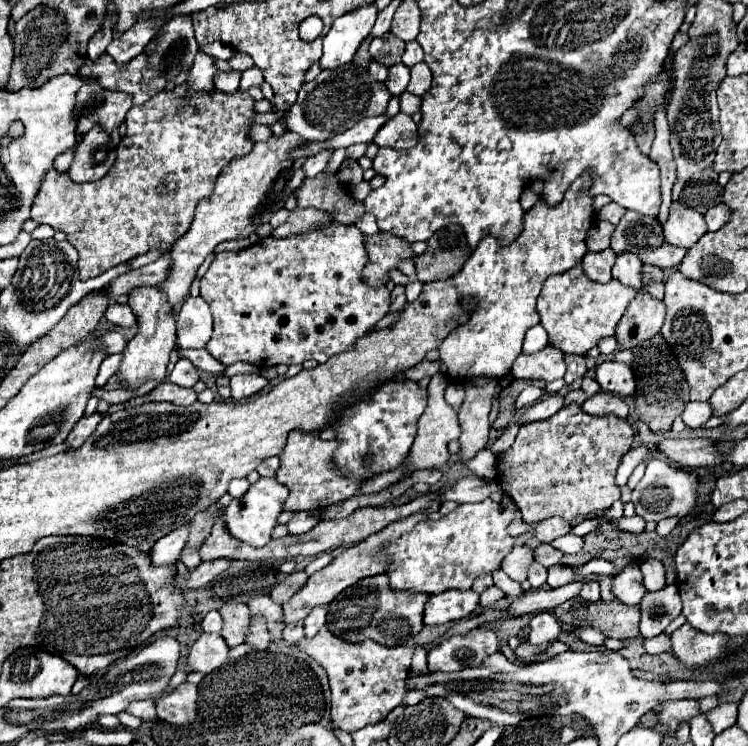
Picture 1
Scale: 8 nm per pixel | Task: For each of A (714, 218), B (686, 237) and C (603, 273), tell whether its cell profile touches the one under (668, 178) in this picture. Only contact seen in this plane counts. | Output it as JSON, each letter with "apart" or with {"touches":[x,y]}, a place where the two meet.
{"A":"apart","B":{"touches":[668,214]},"C":"apart"}

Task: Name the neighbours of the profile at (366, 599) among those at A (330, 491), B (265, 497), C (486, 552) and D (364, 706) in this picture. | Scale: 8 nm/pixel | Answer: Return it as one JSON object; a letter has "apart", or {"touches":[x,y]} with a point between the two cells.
{"A":"apart","B":"apart","C":{"touches":[404,590]},"D":{"touches":[365,639]}}

